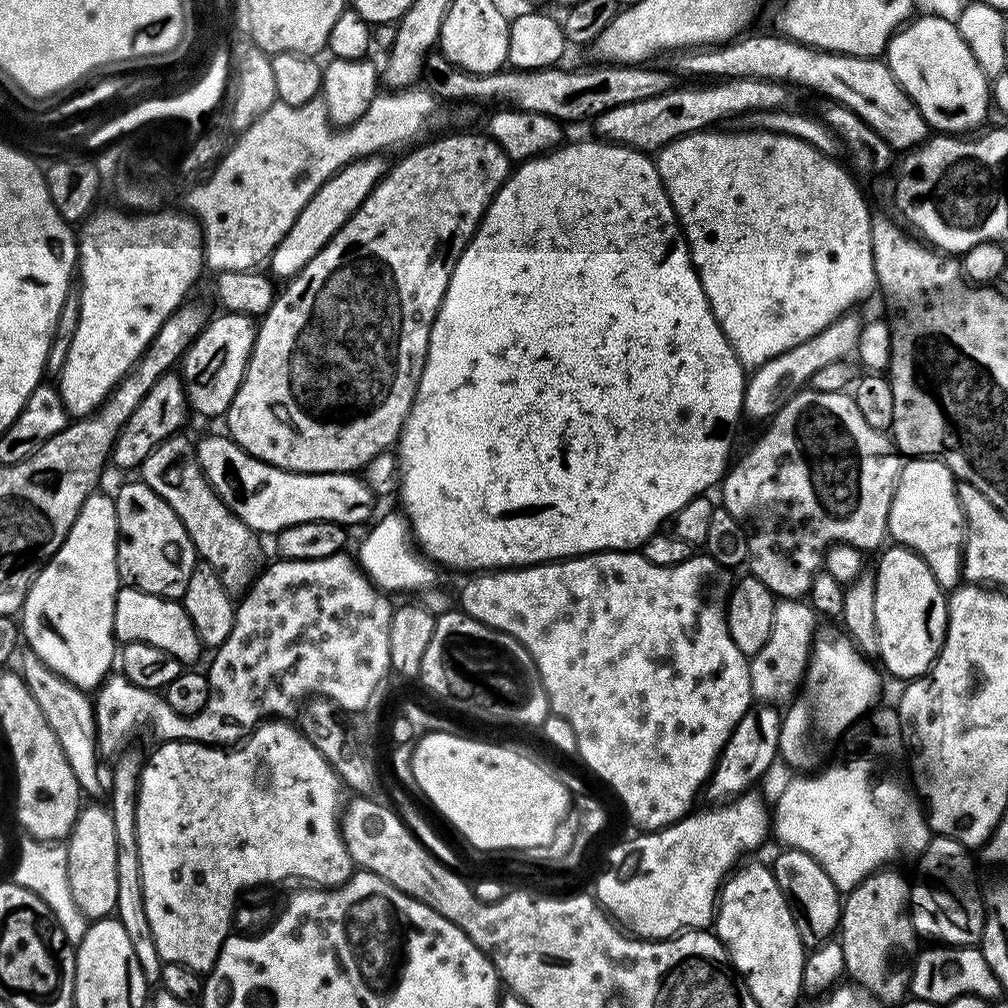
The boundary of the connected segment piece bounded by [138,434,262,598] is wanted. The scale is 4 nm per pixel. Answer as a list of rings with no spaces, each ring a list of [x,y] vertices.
[[[184,434],[166,438],[140,464],[138,476],[150,490],[154,490],[154,494],[168,503],[174,514],[178,514],[182,526],[186,526],[186,534],[190,534],[197,557],[220,575],[228,595],[233,598],[244,596],[262,568],[261,537],[246,526],[242,518],[234,515],[209,486],[200,463],[196,461],[195,443],[191,439],[188,441]]]

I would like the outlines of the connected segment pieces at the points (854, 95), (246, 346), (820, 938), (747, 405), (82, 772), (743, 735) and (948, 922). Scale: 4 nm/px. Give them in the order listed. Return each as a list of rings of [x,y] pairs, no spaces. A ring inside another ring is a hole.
[[[776,34],[771,35],[745,35],[731,42],[694,48],[681,53],[676,64],[688,76],[704,76],[700,78],[754,78],[779,80],[789,85],[805,84],[828,96],[824,98],[829,101],[847,106],[851,112],[858,114],[858,118],[868,123],[881,140],[896,150],[911,150],[929,135],[928,123],[916,109],[916,104],[904,93],[883,59],[841,56],[838,52],[821,51]]]
[[[240,312],[213,315],[208,325],[185,352],[182,361],[184,393],[193,413],[223,417],[244,377],[252,347],[256,341],[257,321]]]
[[[797,848],[780,850],[776,861],[771,861],[770,867],[782,894],[788,899],[805,949],[811,950],[833,939],[840,927],[842,894],[836,889],[834,882],[830,882],[830,874],[826,874],[826,870],[822,870],[822,866],[818,866],[818,862],[810,858],[810,854]]]
[[[850,312],[845,313],[814,338],[807,339],[806,342],[783,351],[770,362],[753,369],[745,383],[743,415],[752,420],[771,419],[789,398],[801,391],[811,381],[812,376],[818,370],[826,365],[847,359],[855,351],[862,323],[860,318],[857,319],[852,315],[854,314]]]
[[[25,656],[18,668],[30,694],[34,694],[34,702],[38,702],[42,714],[46,714],[46,722],[50,722],[50,730],[54,730],[54,738],[58,738],[58,746],[62,746],[62,754],[66,754],[66,762],[70,762],[70,770],[74,770],[74,778],[78,778],[81,789],[92,795],[89,797],[99,797],[96,795],[100,792],[102,757],[96,746],[96,712],[89,693],[75,688],[69,680],[47,668],[37,656]]]
[[[764,706],[761,708],[764,709],[760,712],[749,710],[735,727],[735,730],[731,732],[731,736],[720,752],[709,781],[704,788],[704,794],[712,799],[709,801],[720,802],[735,798],[744,791],[749,791],[755,785],[753,783],[767,772],[772,762],[777,761],[782,718],[779,711],[776,712],[772,709],[775,707]],[[761,722],[766,722],[766,726],[762,726]]]
[[[933,835],[924,851],[919,853],[920,865],[916,868],[916,880],[912,884],[912,921],[921,937],[929,936],[929,941],[944,946],[976,946],[984,935],[984,905],[978,880],[972,877],[972,860],[969,849],[963,848],[949,836]]]

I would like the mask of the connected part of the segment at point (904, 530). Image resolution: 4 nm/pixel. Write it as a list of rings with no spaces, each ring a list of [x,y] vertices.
[[[909,459],[900,469],[888,515],[888,536],[896,539],[893,541],[899,547],[919,554],[945,590],[951,590],[961,583],[964,566],[966,525],[957,487],[956,477],[941,460]]]

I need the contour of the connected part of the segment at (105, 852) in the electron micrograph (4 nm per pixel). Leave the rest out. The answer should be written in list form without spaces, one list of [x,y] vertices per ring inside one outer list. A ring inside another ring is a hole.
[[[88,802],[81,807],[76,825],[68,835],[68,873],[70,894],[78,902],[78,910],[89,921],[103,920],[116,911],[118,902],[118,842],[114,838],[114,818],[100,802]],[[92,803],[92,804],[88,804]]]

